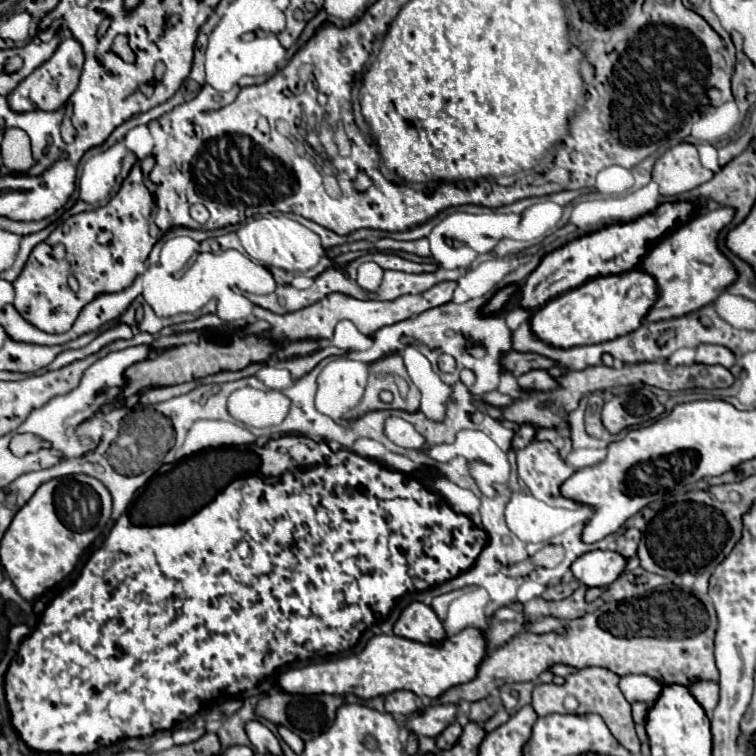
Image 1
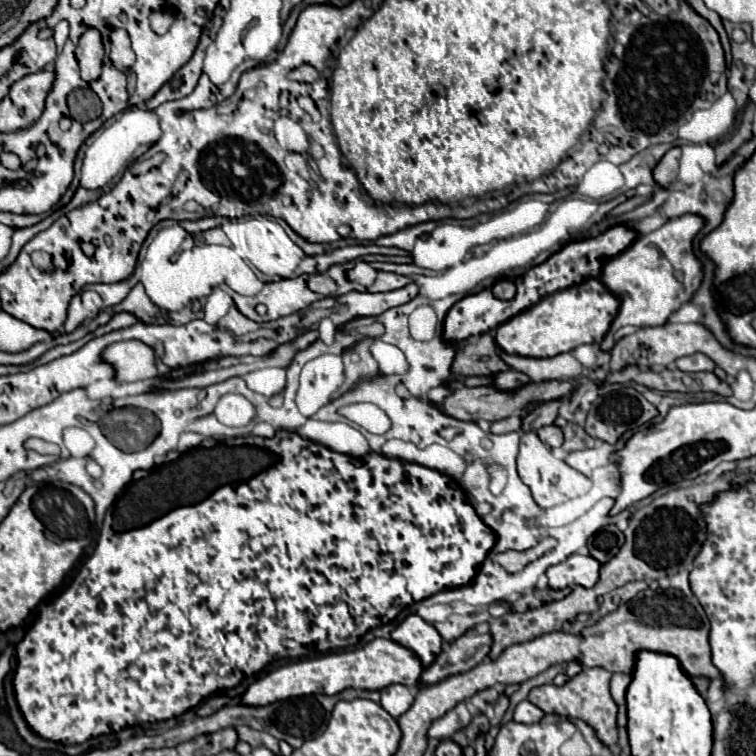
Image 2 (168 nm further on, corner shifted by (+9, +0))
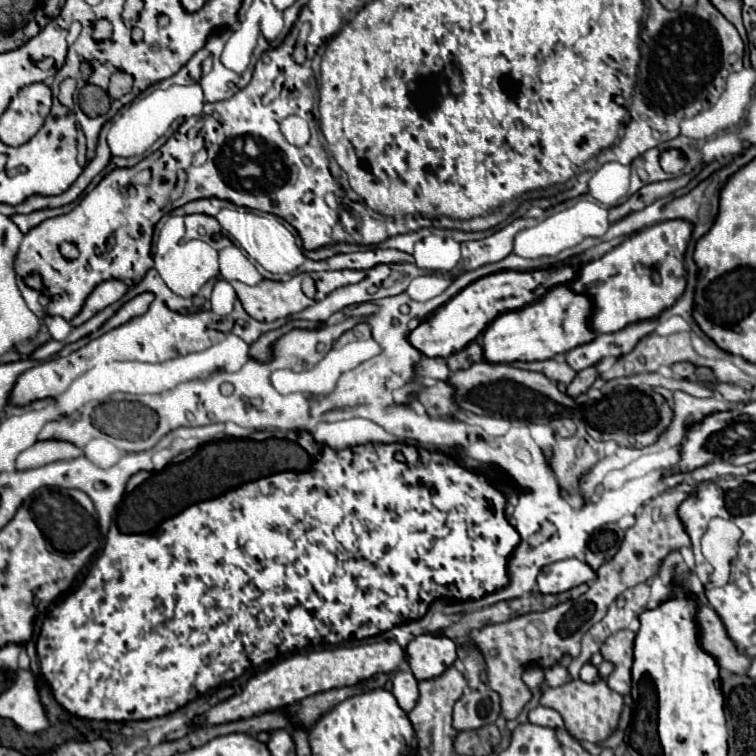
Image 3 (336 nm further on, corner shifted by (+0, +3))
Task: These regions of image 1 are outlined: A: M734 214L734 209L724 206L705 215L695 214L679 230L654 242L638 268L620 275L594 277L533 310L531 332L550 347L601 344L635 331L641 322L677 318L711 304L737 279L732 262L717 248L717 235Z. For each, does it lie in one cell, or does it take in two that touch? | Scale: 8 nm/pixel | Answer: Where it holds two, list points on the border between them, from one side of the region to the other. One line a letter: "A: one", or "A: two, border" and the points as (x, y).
A: two, border (637, 268), (644, 270), (656, 284), (656, 298), (644, 315), (644, 320)

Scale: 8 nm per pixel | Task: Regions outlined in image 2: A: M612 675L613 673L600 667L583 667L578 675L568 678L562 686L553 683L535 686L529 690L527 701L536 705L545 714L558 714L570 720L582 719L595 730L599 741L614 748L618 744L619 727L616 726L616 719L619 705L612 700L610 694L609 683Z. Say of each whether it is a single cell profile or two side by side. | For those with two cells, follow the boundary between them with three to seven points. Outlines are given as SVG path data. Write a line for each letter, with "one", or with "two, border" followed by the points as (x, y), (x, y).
A: one

